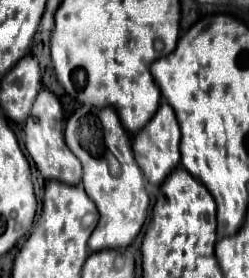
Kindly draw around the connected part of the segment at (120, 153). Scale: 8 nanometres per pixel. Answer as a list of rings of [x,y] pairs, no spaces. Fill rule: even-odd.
[[[81,105],[69,119],[65,127],[65,141],[69,149],[75,153],[75,157],[83,165],[83,189],[93,199],[99,211],[99,223],[89,239],[89,249],[121,249],[133,243],[133,239],[139,235],[149,207],[149,197],[143,185],[143,173],[139,165],[133,159],[131,149],[131,137],[121,125],[115,109],[97,109],[91,105]],[[101,135],[101,137],[95,137]],[[107,151],[115,155],[115,159],[121,165],[119,175],[109,173],[107,165]]]

